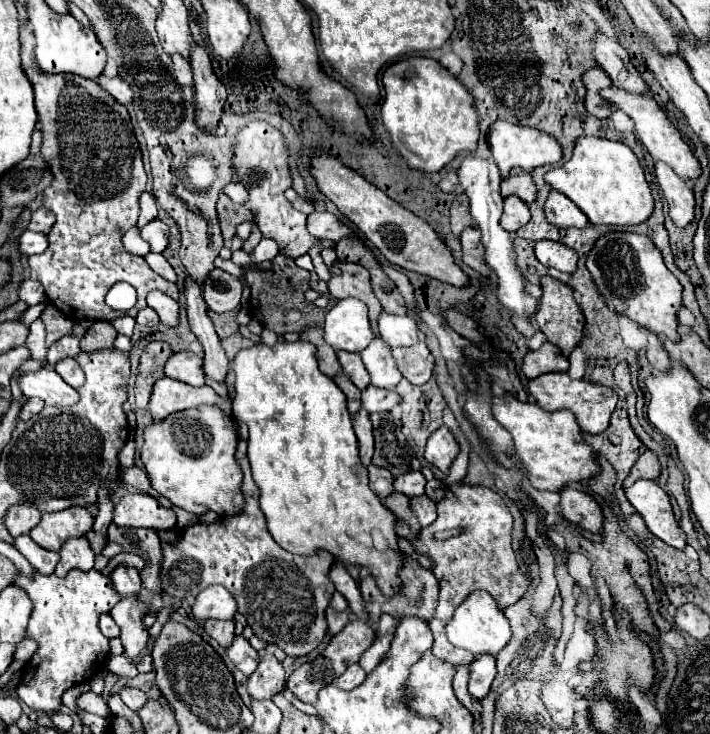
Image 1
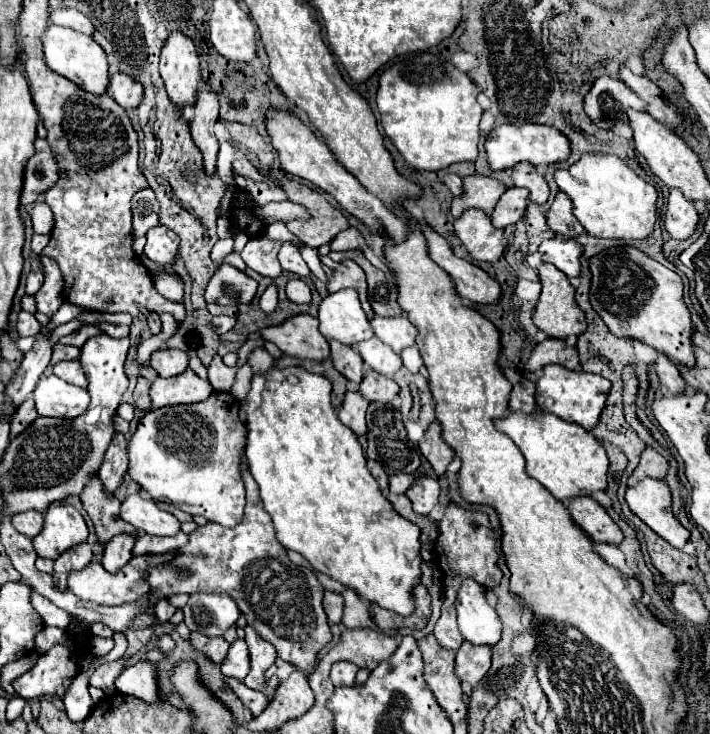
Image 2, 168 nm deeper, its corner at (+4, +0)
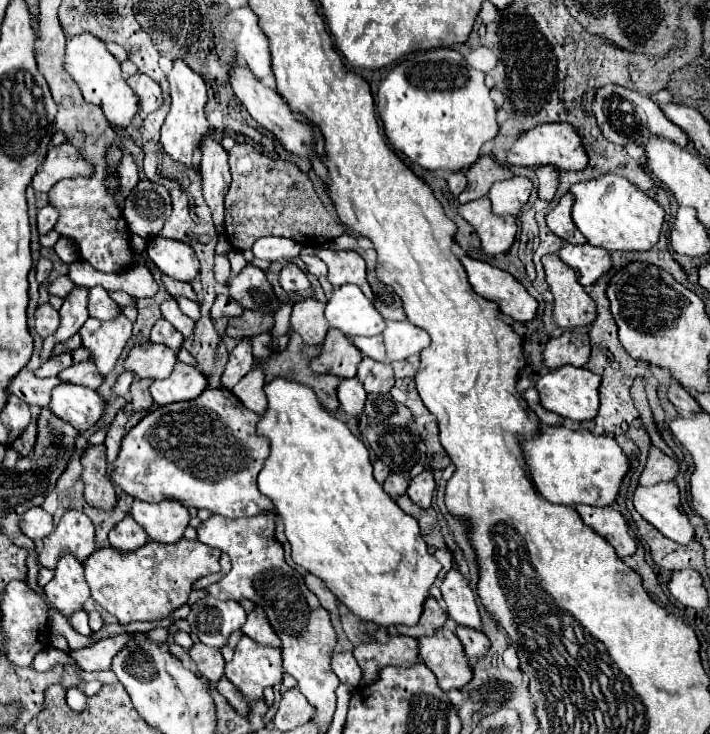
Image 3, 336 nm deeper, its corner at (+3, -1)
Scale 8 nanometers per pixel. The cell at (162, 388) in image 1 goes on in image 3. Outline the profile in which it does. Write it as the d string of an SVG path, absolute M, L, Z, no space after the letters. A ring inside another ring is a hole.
M177 363L173 373L163 381L153 381L149 391L157 405L169 405L175 401L195 399L205 389L207 389L207 377L197 367Z

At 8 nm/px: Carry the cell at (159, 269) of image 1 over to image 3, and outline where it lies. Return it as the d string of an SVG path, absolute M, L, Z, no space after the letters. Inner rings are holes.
M175 297L175 301L179 303L179 309L181 309L185 315L189 315L193 321L199 319L199 303L195 303L195 301L187 299L187 297Z

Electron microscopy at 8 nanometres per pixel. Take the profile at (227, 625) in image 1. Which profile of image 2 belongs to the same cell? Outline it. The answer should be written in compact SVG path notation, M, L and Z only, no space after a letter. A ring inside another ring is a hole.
M190 634L190 642L196 652L202 652L204 656L208 656L216 666L222 664L230 648L224 638L202 638L200 634Z

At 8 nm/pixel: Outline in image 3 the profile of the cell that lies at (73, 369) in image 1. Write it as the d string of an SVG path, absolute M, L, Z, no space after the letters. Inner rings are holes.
M85 361L85 363L77 363L71 365L67 369L63 369L57 375L61 381L73 383L73 385L85 385L89 389L99 389L99 385L103 383L103 377L99 375L97 367L93 365L93 361Z

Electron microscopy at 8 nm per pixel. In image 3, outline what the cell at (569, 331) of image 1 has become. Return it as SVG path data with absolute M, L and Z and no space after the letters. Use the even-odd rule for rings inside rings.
M545 255L541 261L545 267L545 281L553 295L553 323L561 329L591 325L597 317L595 303L579 285L575 271L557 255Z

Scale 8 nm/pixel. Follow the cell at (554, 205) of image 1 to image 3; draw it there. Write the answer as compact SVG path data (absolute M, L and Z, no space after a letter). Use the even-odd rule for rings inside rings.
M565 193L561 197L561 201L557 203L555 209L549 211L547 215L547 227L559 235L563 241L567 243L585 243L585 237L583 233L577 229L577 225L573 223L571 219L571 205L573 205L573 195L571 193Z

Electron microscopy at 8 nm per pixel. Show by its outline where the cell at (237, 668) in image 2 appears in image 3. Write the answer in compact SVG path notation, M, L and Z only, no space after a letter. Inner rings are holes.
M241 637L235 655L225 663L225 677L247 697L261 699L265 687L281 683L281 651L261 647L249 637Z

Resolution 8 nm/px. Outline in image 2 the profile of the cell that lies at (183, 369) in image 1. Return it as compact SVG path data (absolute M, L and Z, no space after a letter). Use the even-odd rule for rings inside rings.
M164 348L164 350L152 352L148 366L154 368L162 378L170 378L170 376L182 374L188 368L188 356L182 350Z

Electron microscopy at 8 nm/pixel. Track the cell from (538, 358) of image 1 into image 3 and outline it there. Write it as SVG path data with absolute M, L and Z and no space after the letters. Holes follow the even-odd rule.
M565 331L563 335L549 339L543 349L543 365L547 369L555 369L561 365L583 367L589 359L591 345L585 333Z

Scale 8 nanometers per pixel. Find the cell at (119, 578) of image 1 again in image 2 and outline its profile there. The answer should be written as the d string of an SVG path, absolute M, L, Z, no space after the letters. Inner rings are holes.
M118 534L114 536L104 550L104 558L102 558L102 566L108 572L118 572L118 568L126 566L128 560L132 558L132 546L134 546L136 538L132 534Z

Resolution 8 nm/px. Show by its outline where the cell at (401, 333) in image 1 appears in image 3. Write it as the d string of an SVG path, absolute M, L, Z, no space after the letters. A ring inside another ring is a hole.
M387 321L387 327L383 331L385 347L387 347L387 359L389 361L401 361L409 355L421 353L429 343L427 331L415 327L409 321Z

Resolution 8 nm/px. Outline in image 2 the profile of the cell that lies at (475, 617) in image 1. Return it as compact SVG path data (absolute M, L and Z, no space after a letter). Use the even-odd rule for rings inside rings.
M470 578L462 580L456 598L458 628L468 642L494 646L500 640L502 624L496 610L486 602L482 586Z

